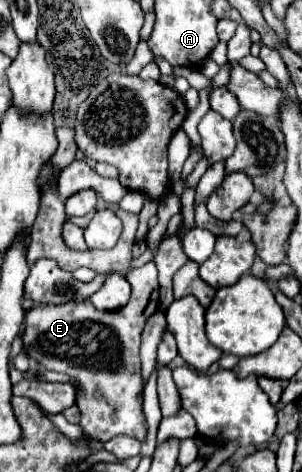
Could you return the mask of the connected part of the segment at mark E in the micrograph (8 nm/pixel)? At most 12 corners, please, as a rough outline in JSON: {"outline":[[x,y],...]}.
{"outline":[[154,261],[116,311],[34,305],[22,349],[78,385],[80,429],[146,441],[140,335]]}

